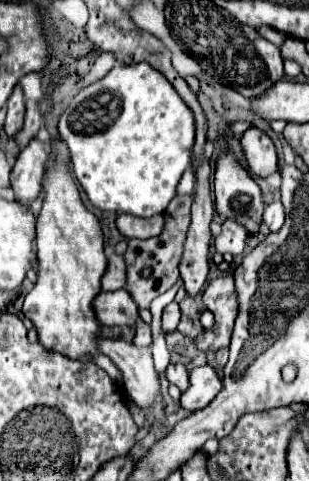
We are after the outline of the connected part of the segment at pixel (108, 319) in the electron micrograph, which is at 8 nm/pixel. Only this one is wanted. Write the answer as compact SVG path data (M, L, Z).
M125 289L99 293L93 299L93 311L95 311L95 319L107 327L113 327L113 325L133 327L139 317L137 305Z

